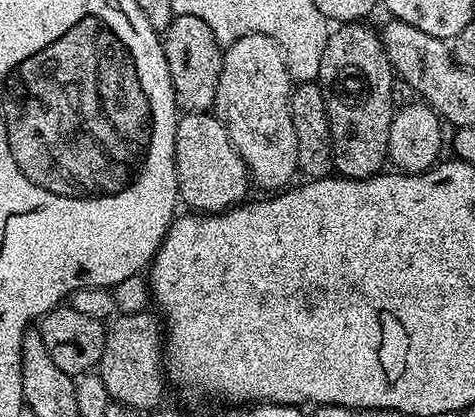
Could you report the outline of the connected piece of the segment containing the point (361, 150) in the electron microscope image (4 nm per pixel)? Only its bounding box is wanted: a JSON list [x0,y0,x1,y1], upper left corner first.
[316,22,396,178]

